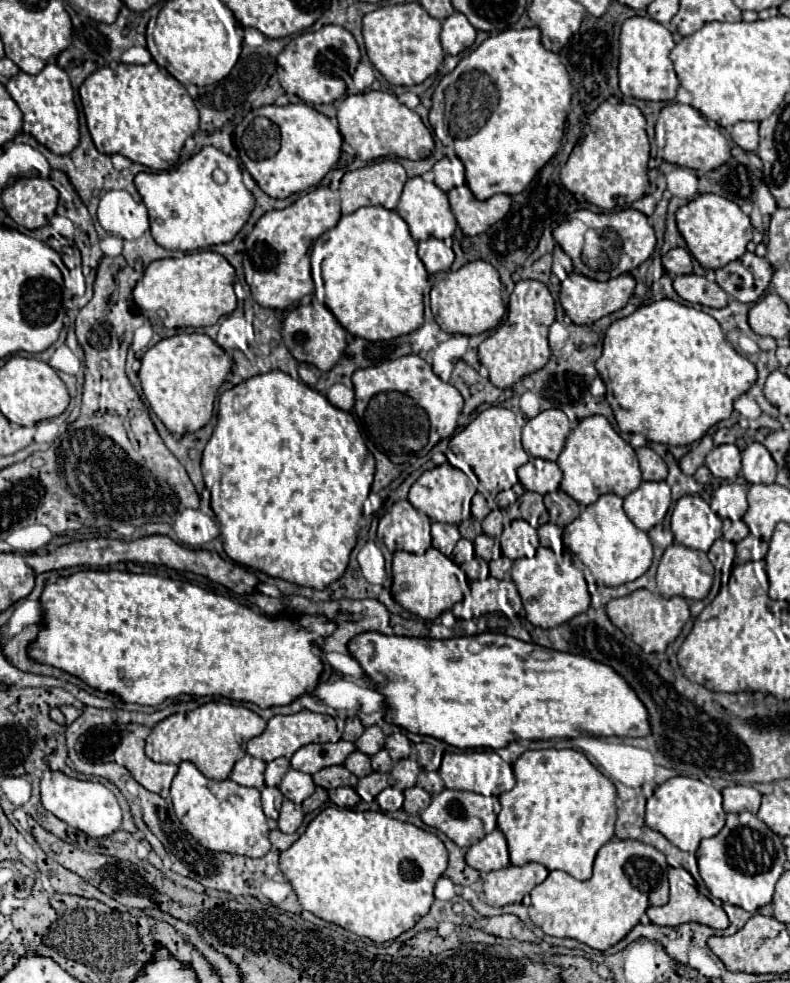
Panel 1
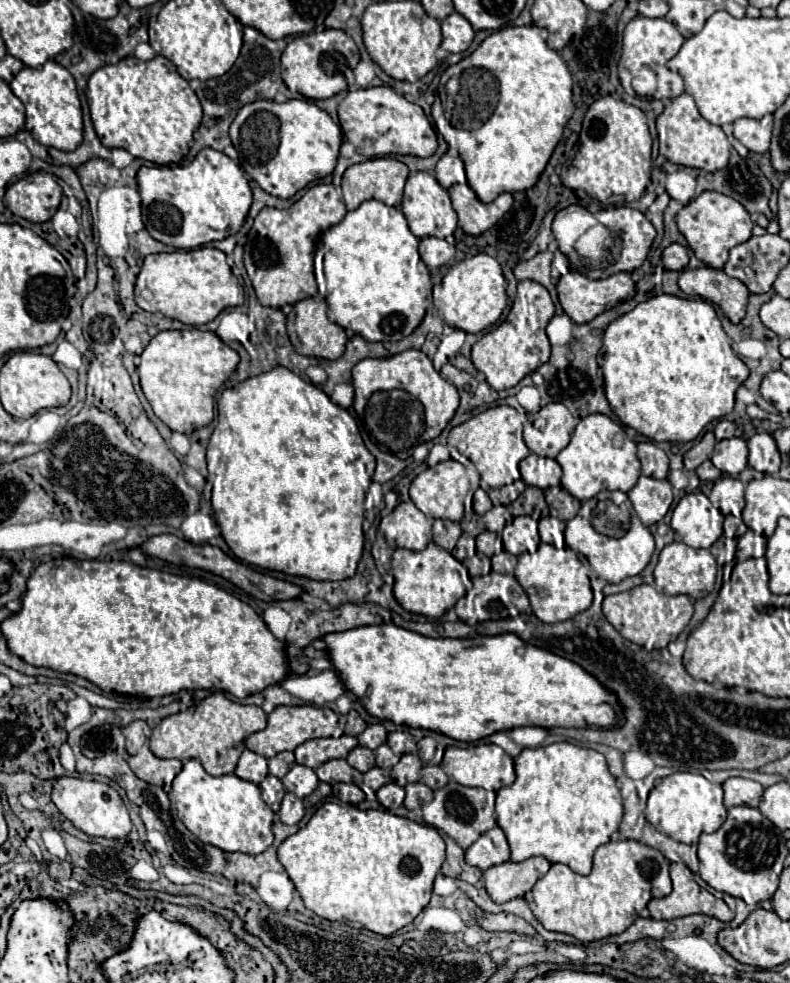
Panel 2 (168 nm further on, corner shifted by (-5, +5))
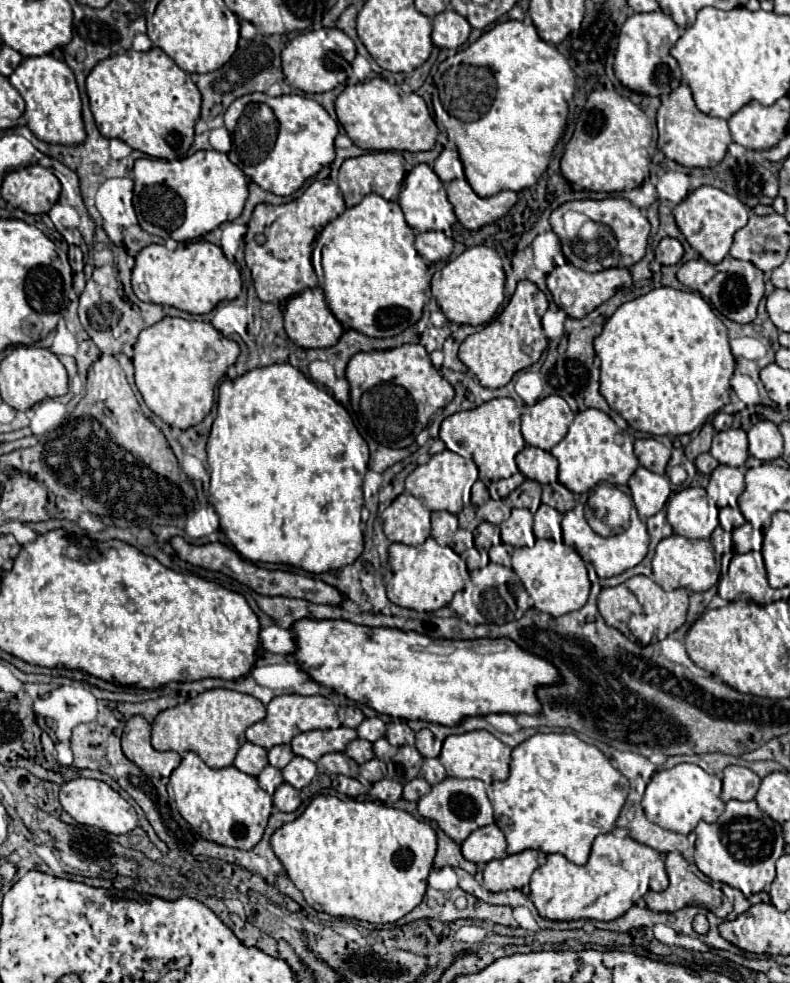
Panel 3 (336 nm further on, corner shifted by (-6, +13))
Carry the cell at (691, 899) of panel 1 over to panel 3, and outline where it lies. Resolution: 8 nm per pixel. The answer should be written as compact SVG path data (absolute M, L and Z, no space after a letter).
M671 851L667 853L667 859L665 859L665 869L667 869L667 875L669 875L669 887L661 893L645 893L643 899L647 903L647 907L655 913L673 913L673 911L679 911L687 905L695 905L695 907L705 907L709 909L711 913L715 913L717 917L725 919L729 913L731 913L731 903L727 901L727 897L723 895L721 887L719 885L713 885L713 883L705 883L701 881L695 873L689 871L689 863L683 859L683 855L679 851Z

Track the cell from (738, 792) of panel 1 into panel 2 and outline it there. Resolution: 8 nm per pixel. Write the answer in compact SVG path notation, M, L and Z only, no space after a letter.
M732 777L724 785L724 805L726 807L736 807L736 805L746 805L746 807L758 807L764 787L756 781L742 779L742 777Z

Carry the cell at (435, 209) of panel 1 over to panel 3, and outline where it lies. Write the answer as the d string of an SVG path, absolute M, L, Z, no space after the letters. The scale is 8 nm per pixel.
M425 163L415 165L407 173L407 177L403 181L403 187L401 187L401 193L399 193L399 205L405 211L405 221L409 223L409 227L413 227L417 231L427 231L427 229L431 229L431 231L447 231L457 221L453 205L447 199L443 183L435 175L435 171Z

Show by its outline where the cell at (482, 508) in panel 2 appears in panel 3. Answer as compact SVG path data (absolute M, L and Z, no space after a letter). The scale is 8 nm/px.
M477 480L471 489L471 502L478 507L490 499L489 491L481 480Z

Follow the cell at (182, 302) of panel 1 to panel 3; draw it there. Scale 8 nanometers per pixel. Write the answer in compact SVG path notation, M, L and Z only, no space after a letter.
M189 241L181 243L175 251L167 251L163 245L147 245L137 257L133 267L133 291L141 301L157 303L157 305L171 305L181 311L193 313L193 315L205 315L209 313L217 303L231 301L241 293L241 275L235 263L231 263L221 247L207 243L207 241Z

